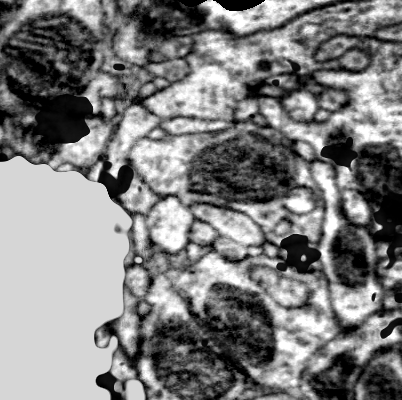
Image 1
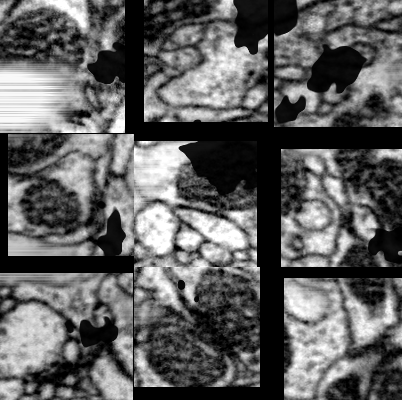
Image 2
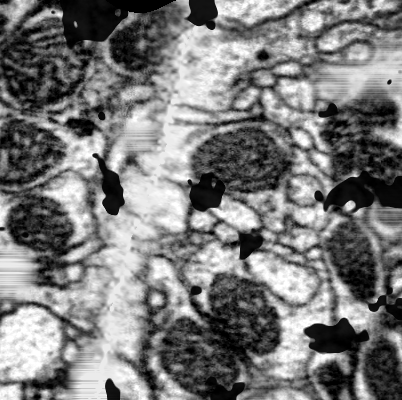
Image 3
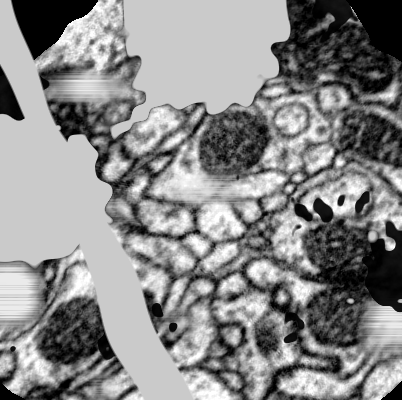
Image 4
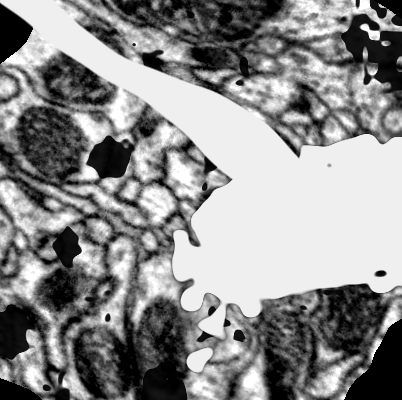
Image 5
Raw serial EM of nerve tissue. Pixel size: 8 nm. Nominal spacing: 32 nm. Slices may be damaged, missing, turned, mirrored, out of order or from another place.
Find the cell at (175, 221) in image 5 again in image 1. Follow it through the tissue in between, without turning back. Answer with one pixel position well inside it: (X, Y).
(203, 235)

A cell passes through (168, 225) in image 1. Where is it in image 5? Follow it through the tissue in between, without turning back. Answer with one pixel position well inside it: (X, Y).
(158, 202)

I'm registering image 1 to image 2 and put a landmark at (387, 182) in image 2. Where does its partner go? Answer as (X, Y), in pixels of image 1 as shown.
(374, 167)

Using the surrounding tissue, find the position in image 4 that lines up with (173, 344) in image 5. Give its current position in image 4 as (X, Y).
(344, 240)

